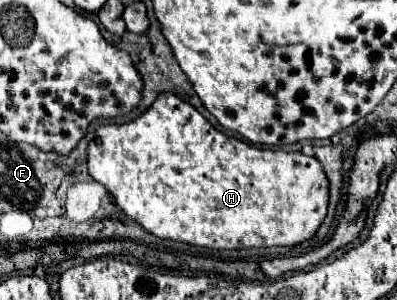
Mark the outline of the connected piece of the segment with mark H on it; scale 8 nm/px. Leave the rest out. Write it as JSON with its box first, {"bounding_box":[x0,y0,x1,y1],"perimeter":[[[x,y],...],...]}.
{"bounding_box":[87,92,329,250],"perimeter":[[[163,92],[155,98],[155,102],[135,120],[125,122],[125,124],[105,124],[95,130],[95,138],[87,146],[87,168],[93,180],[103,184],[109,194],[113,196],[115,204],[135,222],[139,222],[147,232],[159,236],[159,238],[169,238],[169,240],[179,240],[195,246],[205,246],[205,248],[215,248],[215,250],[239,250],[239,248],[251,248],[251,246],[293,246],[303,240],[309,240],[315,236],[317,228],[321,226],[327,206],[329,206],[329,180],[325,178],[321,162],[317,158],[309,158],[301,152],[283,152],[283,150],[269,150],[269,148],[257,148],[253,144],[247,144],[243,140],[237,140],[233,136],[227,136],[219,130],[215,130],[191,104],[185,100],[177,98],[171,92]]]}

